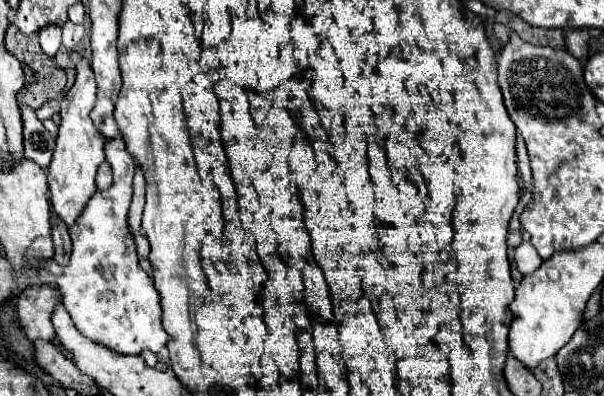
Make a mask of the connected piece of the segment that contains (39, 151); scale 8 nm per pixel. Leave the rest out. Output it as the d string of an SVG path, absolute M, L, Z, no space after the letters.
M22 107L20 111L24 121L24 157L38 163L40 167L48 167L54 151L54 137L36 119L34 109Z

